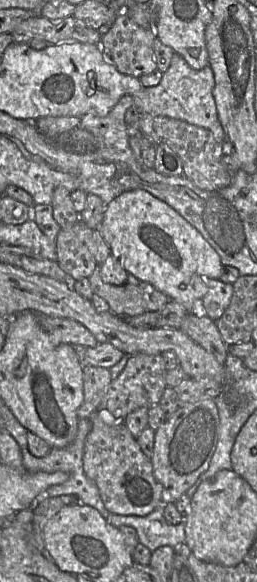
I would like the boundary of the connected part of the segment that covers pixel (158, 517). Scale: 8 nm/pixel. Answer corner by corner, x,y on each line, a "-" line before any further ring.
162,507
144,517
135,515
108,514
107,521
115,527
133,527
139,542
152,552
162,546
178,547
185,543
185,518
177,525
167,523

